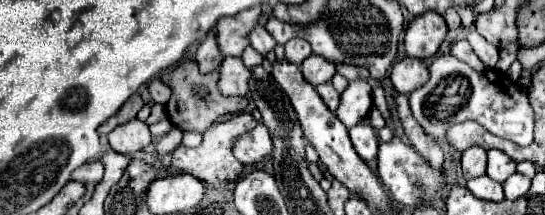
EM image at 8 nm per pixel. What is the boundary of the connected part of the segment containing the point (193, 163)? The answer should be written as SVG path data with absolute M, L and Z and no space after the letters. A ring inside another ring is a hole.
M240 112L238 116L232 116L230 120L212 126L212 128L204 134L204 140L202 140L202 144L200 144L198 148L178 146L178 148L172 152L172 168L184 170L184 172L196 176L198 180L212 182L212 184L218 184L218 182L232 182L232 180L236 180L244 166L234 158L234 154L232 154L232 142L234 142L234 138L238 138L240 134L252 130L256 124L258 124L258 122L252 118L252 114L248 114L248 112Z

